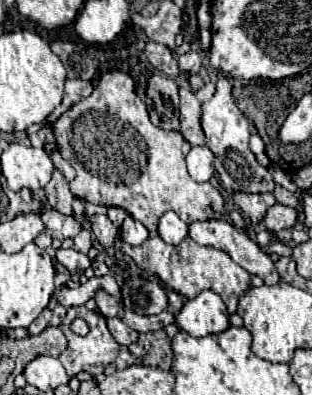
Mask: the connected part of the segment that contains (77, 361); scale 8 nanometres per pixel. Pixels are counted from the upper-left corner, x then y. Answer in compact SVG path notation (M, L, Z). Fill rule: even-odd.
M84 305L82 307L70 307L68 309L68 313L66 313L66 317L64 317L64 321L62 321L62 325L60 325L60 329L64 331L64 335L66 335L66 339L68 339L68 347L60 353L60 361L62 361L62 365L64 365L64 369L66 369L66 373L70 375L70 377L74 377L76 373L80 373L80 371L86 371L86 373L90 373L90 375L100 375L102 371L104 371L104 367L108 365L108 363L114 363L116 361L116 357L118 357L118 351L120 351L120 345L114 341L114 337L108 333L108 327L106 327L106 317L104 315L100 315L100 313L96 313L96 311L90 311L90 309L86 309ZM76 317L82 317L86 323L88 323L88 327L90 327L90 331L88 331L88 335L76 335L76 333L72 333L70 331L70 323L72 323L72 319L76 319Z

